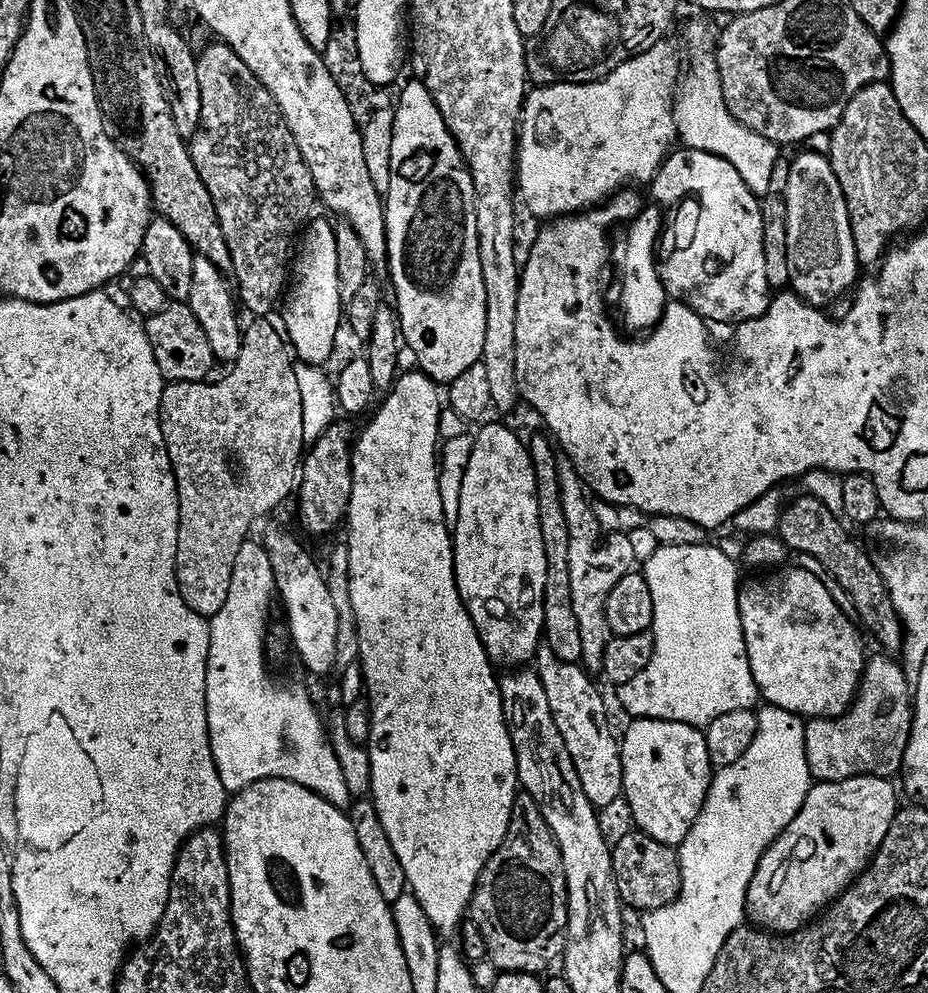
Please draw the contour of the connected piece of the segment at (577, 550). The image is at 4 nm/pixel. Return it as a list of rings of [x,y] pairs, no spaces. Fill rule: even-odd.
[[[560,458],[556,461],[556,468],[560,471],[558,482],[562,494],[562,510],[566,510],[566,524],[570,534],[570,594],[574,598],[574,614],[578,617],[578,630],[582,630],[582,664],[589,673],[596,674],[603,666],[603,656],[606,654],[607,644],[610,639],[608,623],[606,622],[606,602],[610,598],[610,590],[626,578],[637,567],[633,547],[630,546],[630,538],[623,531],[604,532],[602,526],[594,516],[592,500],[589,489],[586,487],[580,469],[572,465],[571,460]]]

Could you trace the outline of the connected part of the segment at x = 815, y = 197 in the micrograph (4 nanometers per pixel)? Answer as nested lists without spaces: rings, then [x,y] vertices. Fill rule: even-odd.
[[[804,152],[791,163],[789,182],[782,192],[788,211],[786,246],[789,285],[808,304],[822,308],[836,294],[846,288],[853,289],[860,278],[852,216],[827,155]]]

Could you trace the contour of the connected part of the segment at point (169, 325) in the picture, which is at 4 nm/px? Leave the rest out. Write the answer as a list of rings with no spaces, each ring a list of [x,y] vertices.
[[[169,303],[158,315],[147,317],[146,327],[154,346],[154,358],[165,381],[198,384],[211,377],[208,375],[211,374],[212,367],[217,367],[218,361],[214,350],[210,350],[210,338],[206,338],[206,330],[202,330],[198,318],[194,318],[187,303]]]

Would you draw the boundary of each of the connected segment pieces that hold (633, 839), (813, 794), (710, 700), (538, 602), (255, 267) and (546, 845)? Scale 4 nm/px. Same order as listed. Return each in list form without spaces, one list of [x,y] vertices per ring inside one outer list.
[[[639,830],[631,831],[617,844],[615,841],[612,873],[616,876],[616,888],[621,901],[629,909],[641,908],[645,914],[651,914],[680,897],[680,858],[673,845],[658,842]]]
[[[864,775],[813,787],[794,822],[764,853],[750,882],[750,912],[760,916],[763,931],[801,932],[864,875],[898,811],[892,784],[891,779]]]
[[[706,543],[702,545],[666,545],[660,546],[652,558],[648,559],[642,568],[642,574],[646,578],[647,586],[652,591],[654,598],[655,616],[652,619],[650,632],[654,636],[655,650],[650,664],[646,666],[632,682],[619,687],[618,698],[623,708],[633,719],[649,719],[676,721],[679,724],[690,725],[692,727],[706,728],[716,717],[730,714],[730,712],[746,711],[755,709],[756,702],[761,699],[760,689],[754,682],[753,671],[750,668],[748,651],[746,650],[744,631],[742,630],[740,614],[740,581],[738,582],[737,561],[728,558],[724,551],[717,545]]]
[[[487,424],[480,433],[475,433],[470,466],[466,466],[466,478],[462,482],[458,522],[454,525],[456,585],[489,658],[497,665],[524,666],[527,660],[535,661],[545,637],[544,591],[548,567],[538,510],[538,486],[529,445],[525,441],[523,444],[504,424]]]
[[[223,42],[212,43],[216,44],[210,45],[204,53],[201,51],[196,61],[198,86],[202,90],[202,118],[196,133],[190,137],[190,151],[194,158],[194,166],[198,166],[198,174],[202,174],[202,182],[206,182],[206,190],[210,190],[210,198],[214,198],[214,210],[218,214],[222,234],[226,234],[226,246],[230,246],[230,258],[234,262],[234,270],[231,275],[234,277],[234,284],[238,289],[239,303],[243,307],[245,304],[253,312],[251,314],[253,317],[264,318],[269,315],[268,311],[276,303],[276,307],[281,303],[282,297],[285,295],[286,285],[290,280],[290,261],[294,256],[294,245],[297,243],[302,229],[313,219],[312,207],[318,204],[316,183],[298,150],[298,142],[294,142],[294,134],[290,134],[282,110],[278,106],[278,102],[274,102],[270,90],[266,90],[266,86],[262,86],[262,82],[252,73],[250,66],[246,66],[246,62],[242,62],[242,58],[238,58],[238,54],[234,54],[231,46]]]
[[[521,791],[517,795],[506,838],[482,870],[476,892],[472,896],[470,920],[485,939],[487,959],[500,974],[544,974],[555,960],[557,963],[563,957],[568,931],[568,879],[564,873],[564,859],[538,802],[534,802],[528,792]]]

